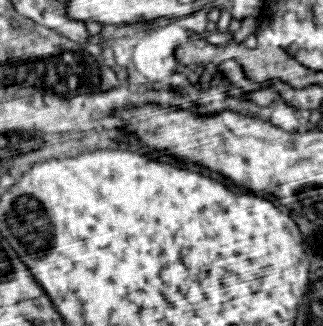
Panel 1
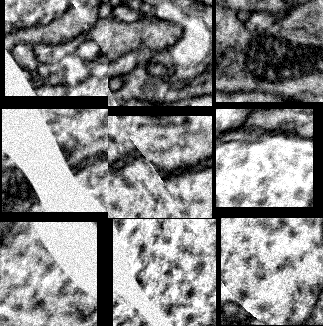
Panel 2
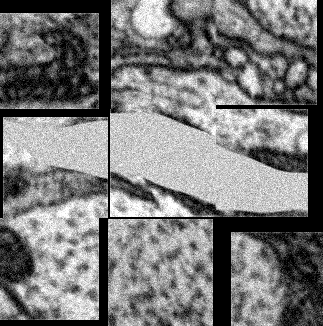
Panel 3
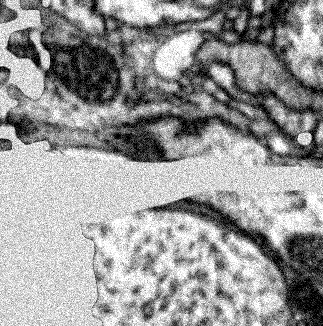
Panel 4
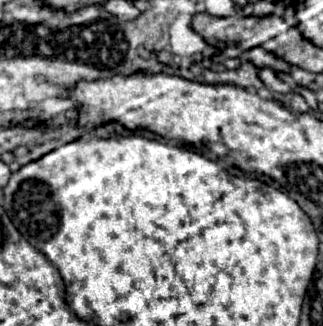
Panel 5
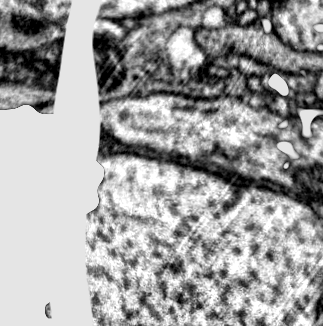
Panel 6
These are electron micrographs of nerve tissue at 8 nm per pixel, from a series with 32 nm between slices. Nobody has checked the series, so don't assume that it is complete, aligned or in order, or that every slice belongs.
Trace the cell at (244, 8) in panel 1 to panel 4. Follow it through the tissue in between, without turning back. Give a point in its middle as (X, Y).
(263, 0)

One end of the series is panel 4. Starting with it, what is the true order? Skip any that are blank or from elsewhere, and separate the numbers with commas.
4, 1, 3, 2, 6, 5

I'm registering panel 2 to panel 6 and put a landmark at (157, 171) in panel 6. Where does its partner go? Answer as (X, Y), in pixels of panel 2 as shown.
(197, 182)

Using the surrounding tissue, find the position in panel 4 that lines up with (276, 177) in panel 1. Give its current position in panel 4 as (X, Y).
(265, 222)

